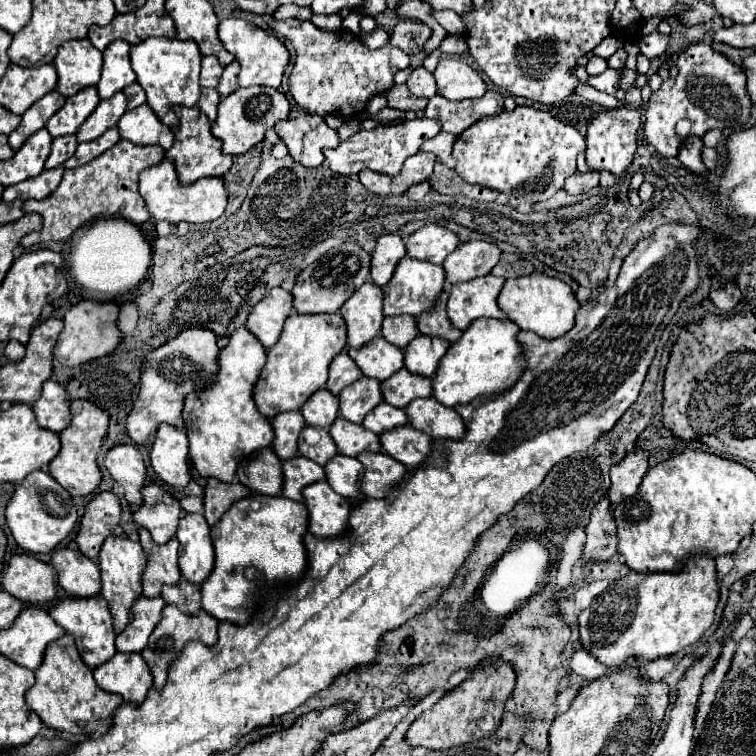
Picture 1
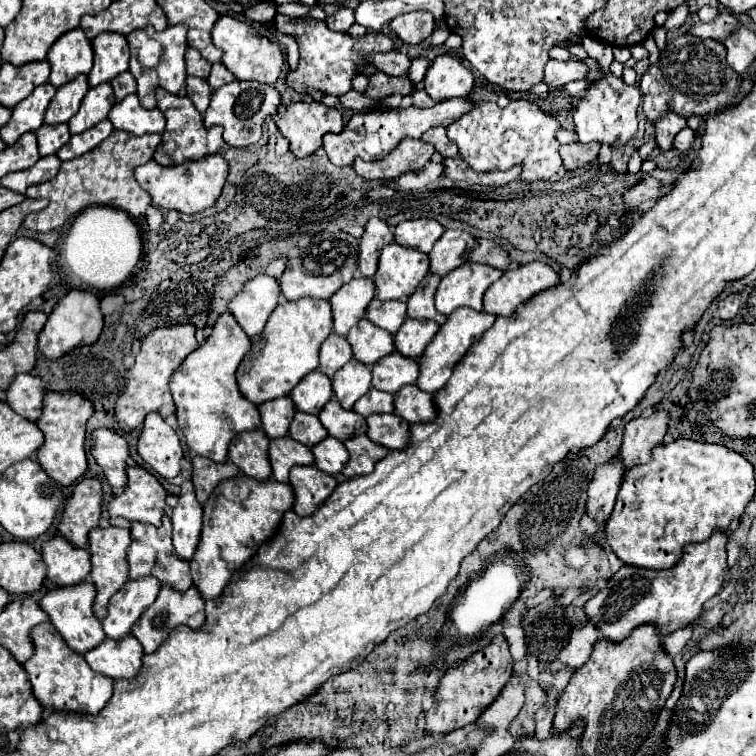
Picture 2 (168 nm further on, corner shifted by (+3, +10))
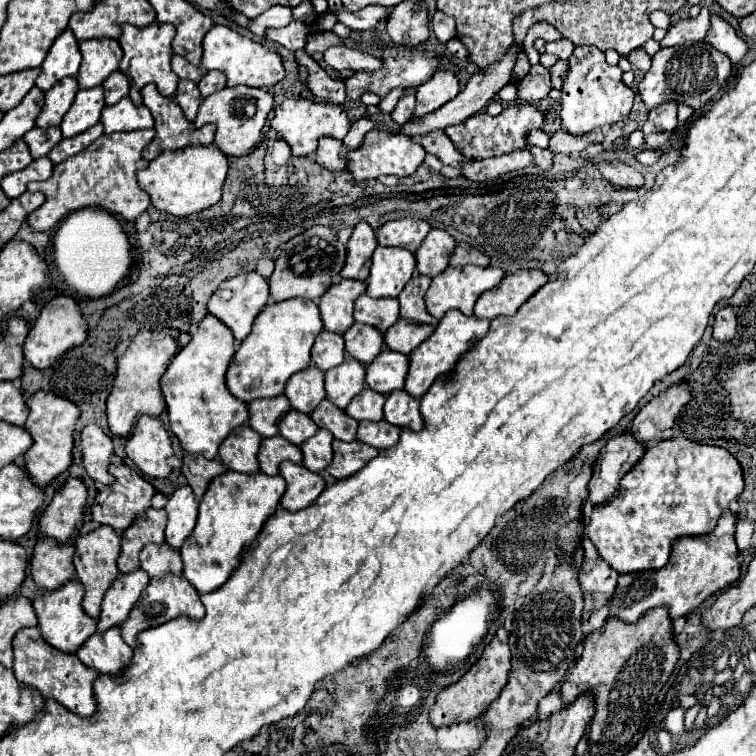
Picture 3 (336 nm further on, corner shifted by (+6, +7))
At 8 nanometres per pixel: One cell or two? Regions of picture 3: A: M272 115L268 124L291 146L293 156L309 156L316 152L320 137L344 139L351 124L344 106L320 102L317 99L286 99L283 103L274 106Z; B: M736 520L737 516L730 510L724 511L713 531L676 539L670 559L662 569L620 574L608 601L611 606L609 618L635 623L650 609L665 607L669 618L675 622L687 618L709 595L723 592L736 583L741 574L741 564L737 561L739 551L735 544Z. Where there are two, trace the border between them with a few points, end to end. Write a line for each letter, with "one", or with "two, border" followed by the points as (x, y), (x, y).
A: one
B: one

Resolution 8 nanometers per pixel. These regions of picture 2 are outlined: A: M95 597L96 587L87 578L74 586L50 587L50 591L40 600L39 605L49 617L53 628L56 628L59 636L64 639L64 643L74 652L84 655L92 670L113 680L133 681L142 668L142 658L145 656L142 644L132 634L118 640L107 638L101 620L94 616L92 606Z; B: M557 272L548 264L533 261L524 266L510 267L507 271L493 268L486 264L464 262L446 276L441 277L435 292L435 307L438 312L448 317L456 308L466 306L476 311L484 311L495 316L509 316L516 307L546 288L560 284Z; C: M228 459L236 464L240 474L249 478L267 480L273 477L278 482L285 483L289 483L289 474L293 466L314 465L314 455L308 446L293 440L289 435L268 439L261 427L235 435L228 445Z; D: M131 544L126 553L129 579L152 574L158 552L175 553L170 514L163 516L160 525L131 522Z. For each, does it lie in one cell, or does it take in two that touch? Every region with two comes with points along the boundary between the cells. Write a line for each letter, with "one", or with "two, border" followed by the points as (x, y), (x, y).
A: two, border (106, 638), (94, 647), (82, 654)
B: two, border (503, 271), (501, 276), (483, 293), (483, 310)
C: two, border (270, 439), (267, 457), (271, 476)
D: one

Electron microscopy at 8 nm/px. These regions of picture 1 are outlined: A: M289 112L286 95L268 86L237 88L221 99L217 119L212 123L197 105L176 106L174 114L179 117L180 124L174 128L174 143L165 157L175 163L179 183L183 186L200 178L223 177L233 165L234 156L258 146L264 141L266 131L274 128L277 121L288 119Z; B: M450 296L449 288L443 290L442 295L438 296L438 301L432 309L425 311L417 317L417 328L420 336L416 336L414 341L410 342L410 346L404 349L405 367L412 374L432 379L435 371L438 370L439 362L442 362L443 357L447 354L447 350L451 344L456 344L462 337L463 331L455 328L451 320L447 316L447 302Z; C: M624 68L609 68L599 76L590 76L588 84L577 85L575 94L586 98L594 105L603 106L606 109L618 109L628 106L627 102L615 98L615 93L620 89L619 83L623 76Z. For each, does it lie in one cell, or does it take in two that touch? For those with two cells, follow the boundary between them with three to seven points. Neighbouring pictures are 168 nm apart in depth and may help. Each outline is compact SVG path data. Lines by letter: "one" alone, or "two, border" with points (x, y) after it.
A: two, border (212, 123), (210, 131), (220, 141), (220, 150), (232, 157)
B: two, border (420, 335), (443, 337), (450, 344)
C: two, border (588, 84), (601, 91), (614, 96)

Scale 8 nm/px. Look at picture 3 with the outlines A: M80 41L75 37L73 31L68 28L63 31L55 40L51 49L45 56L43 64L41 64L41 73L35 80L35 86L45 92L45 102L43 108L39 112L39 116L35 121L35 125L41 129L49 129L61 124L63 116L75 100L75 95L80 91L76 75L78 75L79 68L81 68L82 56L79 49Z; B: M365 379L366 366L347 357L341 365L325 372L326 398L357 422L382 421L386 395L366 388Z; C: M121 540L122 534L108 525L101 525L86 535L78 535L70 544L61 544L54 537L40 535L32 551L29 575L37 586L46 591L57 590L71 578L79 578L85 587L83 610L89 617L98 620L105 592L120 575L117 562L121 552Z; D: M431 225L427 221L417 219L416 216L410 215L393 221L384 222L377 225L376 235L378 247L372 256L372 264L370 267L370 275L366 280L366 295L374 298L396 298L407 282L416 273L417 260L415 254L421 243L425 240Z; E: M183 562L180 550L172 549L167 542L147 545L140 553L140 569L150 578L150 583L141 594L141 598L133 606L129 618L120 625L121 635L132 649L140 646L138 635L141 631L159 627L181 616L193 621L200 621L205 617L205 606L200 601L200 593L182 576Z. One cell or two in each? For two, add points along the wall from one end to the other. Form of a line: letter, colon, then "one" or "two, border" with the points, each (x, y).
A: two, border (75, 78), (64, 76), (45, 92)
B: two, border (365, 388), (353, 398), (344, 409)
C: two, border (73, 543), (72, 545), (75, 550), (72, 556), (72, 564), (76, 577)
D: two, border (378, 246), (398, 246), (413, 253)
E: two, border (181, 576), (169, 573), (150, 579)

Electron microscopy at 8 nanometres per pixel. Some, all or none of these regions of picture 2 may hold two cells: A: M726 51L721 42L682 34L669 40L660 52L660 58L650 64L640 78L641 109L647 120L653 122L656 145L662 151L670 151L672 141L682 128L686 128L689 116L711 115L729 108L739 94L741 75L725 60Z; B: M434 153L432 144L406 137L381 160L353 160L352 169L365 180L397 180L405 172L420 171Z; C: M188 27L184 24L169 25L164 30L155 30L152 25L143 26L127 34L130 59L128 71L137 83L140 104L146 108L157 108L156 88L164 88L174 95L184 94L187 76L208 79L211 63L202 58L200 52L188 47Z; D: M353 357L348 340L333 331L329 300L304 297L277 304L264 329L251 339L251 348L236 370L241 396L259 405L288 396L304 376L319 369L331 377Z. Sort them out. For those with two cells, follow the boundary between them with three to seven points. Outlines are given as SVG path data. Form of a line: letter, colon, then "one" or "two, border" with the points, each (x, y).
A: two, border (685, 119), (673, 111), (667, 111), (653, 122)
B: one
C: two, border (189, 47), (184, 53), (184, 70), (187, 75)
D: two, border (332, 330), (319, 345), (319, 368)

